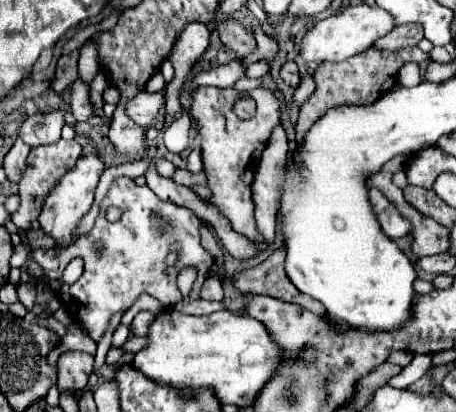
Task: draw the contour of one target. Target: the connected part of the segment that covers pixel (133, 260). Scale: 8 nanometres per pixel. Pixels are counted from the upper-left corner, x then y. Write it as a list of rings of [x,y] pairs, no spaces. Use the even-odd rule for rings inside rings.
[[[118,178],[110,186],[108,196],[102,200],[96,224],[86,238],[78,238],[74,246],[64,252],[38,248],[34,250],[34,260],[52,280],[62,278],[62,272],[72,258],[80,256],[84,260],[84,274],[80,280],[70,286],[62,284],[60,288],[76,300],[74,304],[70,302],[70,310],[76,310],[72,314],[78,316],[74,320],[84,322],[92,340],[98,342],[108,330],[112,316],[130,310],[140,294],[154,296],[164,308],[176,306],[182,300],[176,288],[176,276],[184,266],[196,266],[200,270],[190,292],[192,300],[200,298],[200,288],[214,266],[214,256],[202,248],[200,224],[202,220],[190,210],[160,200],[148,186],[138,186],[130,178]],[[108,206],[122,210],[122,218],[118,222],[106,220]]]

